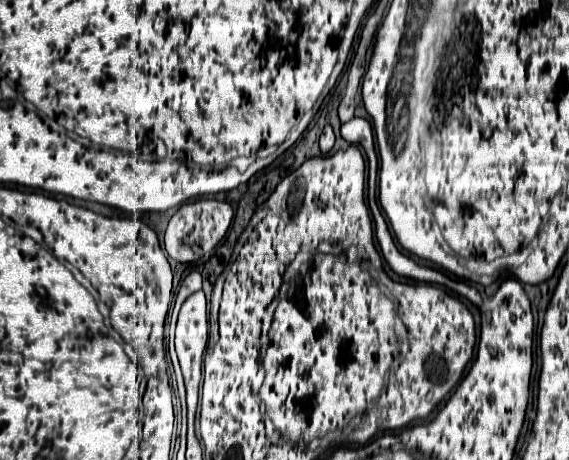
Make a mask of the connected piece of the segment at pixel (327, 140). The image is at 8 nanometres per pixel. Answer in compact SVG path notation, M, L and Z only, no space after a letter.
M325 125L323 133L321 133L321 139L319 139L319 149L321 149L321 153L329 153L331 147L333 147L333 143L335 143L333 129L331 129L331 125Z

